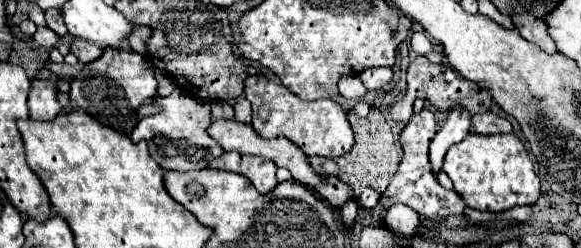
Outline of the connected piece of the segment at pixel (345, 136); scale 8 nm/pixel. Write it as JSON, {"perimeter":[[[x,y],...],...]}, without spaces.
{"perimeter":[[[251,75],[245,79],[245,97],[253,107],[253,129],[265,139],[283,135],[295,145],[299,145],[309,157],[339,157],[353,147],[353,131],[347,121],[347,115],[343,107],[333,99],[303,101],[295,97],[285,85],[279,85],[265,75]]]}

